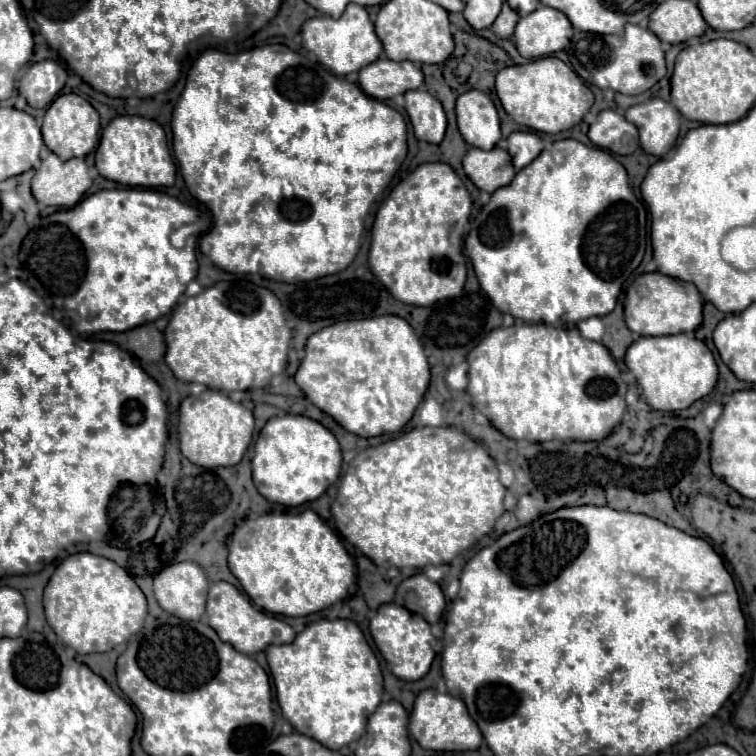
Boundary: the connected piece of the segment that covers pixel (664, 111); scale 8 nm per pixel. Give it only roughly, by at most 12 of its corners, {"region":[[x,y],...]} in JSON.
{"region":[[658,97],[630,107],[640,145],[664,155],[680,133],[678,109]]}

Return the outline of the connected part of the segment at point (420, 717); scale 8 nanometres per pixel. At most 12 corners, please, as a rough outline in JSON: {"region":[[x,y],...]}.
{"region":[[426,689],[410,733],[430,751],[472,751],[482,733],[462,699]]}

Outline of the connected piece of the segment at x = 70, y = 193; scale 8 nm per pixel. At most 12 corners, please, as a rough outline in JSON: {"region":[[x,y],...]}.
{"region":[[50,153],[32,179],[44,205],[74,207],[90,189],[84,159]]}

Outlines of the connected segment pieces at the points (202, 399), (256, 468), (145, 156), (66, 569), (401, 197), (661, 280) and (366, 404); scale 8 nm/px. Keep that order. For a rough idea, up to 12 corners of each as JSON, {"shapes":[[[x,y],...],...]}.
{"shapes":[[[222,391],[180,403],[180,451],[194,465],[238,465],[254,415]],[[304,415],[258,435],[254,485],[272,503],[318,499],[340,477],[336,437]],[[138,115],[102,131],[96,169],[130,187],[172,187],[164,129]],[[76,553],[44,589],[58,639],[110,651],[148,605],[114,561]],[[448,163],[400,181],[370,269],[402,303],[462,293],[472,197]],[[640,275],[624,319],[638,335],[676,335],[702,323],[692,283]],[[396,315],[308,337],[303,395],[360,437],[412,419],[430,365]]]}

